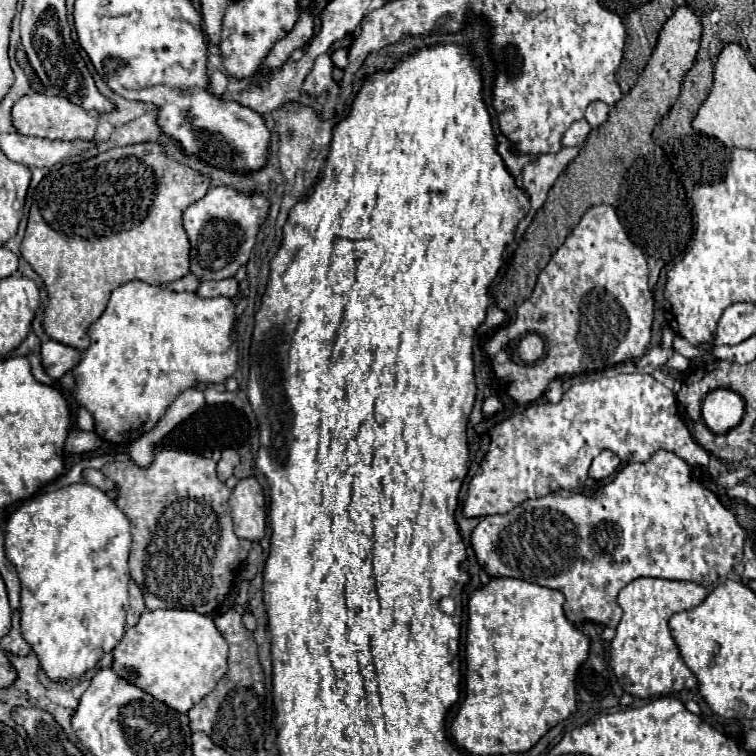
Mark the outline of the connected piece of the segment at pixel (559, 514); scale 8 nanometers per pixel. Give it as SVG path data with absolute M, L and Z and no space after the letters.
M659 451L659 453L653 453L651 455L651 461L645 461L645 463L629 463L625 465L623 469L629 469L629 475L623 473L621 477L617 477L617 491L613 489L613 483L611 485L605 485L605 491L599 493L599 495L583 495L583 493L573 493L573 491L555 491L555 493L549 493L545 497L539 497L539 499L533 499L533 501L523 501L523 505L517 505L513 511L505 513L505 515L487 515L481 519L481 523L473 529L471 533L471 545L473 545L473 551L477 555L477 561L479 565L491 575L491 577L515 577L515 579L525 579L525 581L531 581L531 583L537 583L537 585L543 585L543 587L549 587L549 589L557 589L565 595L565 605L563 605L563 611L565 611L565 617L579 625L583 621L593 621L593 623L601 623L601 625L607 625L607 627L617 627L619 621L621 621L621 607L617 605L617 593L627 585L631 583L633 579L637 577L661 577L661 579L683 579L683 581L695 581L699 585L703 585L707 589L707 593L711 591L713 583L717 583L719 579L723 579L737 563L743 561L743 543L745 543L745 537L747 537L747 531L737 523L735 515L725 509L721 505L721 501L717 499L717 495L703 487L701 481L695 481L693 475L691 475L691 465L687 465L687 461L683 461L679 455L675 455L673 451Z

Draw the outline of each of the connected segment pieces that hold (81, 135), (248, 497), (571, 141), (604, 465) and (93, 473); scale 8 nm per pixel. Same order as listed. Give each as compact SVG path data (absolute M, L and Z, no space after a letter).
M29 93L23 95L11 109L11 123L13 127L31 137L45 137L45 139L57 139L57 141L91 141L95 137L95 129L99 119L85 111L79 105L73 105L67 99L55 97L55 95L41 95L41 93Z
M255 477L241 479L229 499L235 535L249 541L261 541L265 535L265 497Z
M585 119L575 121L563 135L563 147L573 147L573 145L583 145L583 141L587 139L591 131L591 125L587 125Z
M603 451L601 455L597 455L589 467L589 477L591 479L605 479L609 475L613 475L619 467L621 459L613 453L613 451Z
M83 469L83 479L85 479L85 483L89 483L101 491L113 491L113 487L115 487L115 483L97 469Z

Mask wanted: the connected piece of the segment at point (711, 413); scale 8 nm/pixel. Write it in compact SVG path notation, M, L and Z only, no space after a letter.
M715 389L705 397L703 421L711 423L713 431L733 429L743 417L743 399L731 389Z

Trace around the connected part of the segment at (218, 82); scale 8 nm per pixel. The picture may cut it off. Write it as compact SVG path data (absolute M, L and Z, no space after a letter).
M215 69L215 71L211 73L211 85L209 85L209 91L211 91L213 95L223 95L225 89L227 89L227 77L225 77L219 69Z

